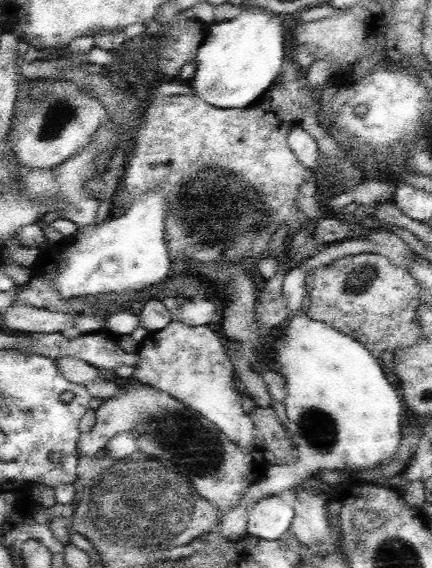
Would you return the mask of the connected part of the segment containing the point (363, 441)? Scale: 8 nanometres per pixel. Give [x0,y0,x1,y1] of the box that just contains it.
[220,305,402,541]

